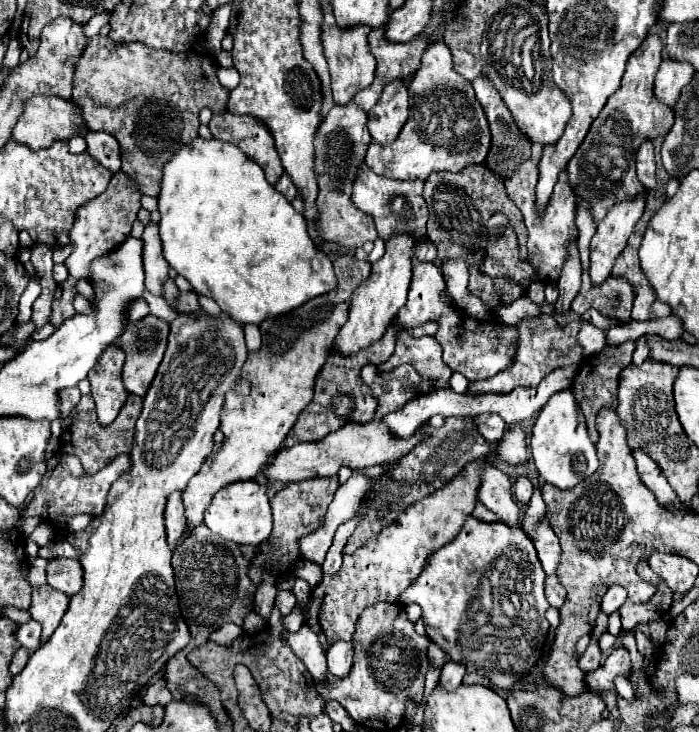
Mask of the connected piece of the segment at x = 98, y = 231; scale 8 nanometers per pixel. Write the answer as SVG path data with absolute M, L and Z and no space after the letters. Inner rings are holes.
M117 172L113 174L111 182L109 182L109 188L89 200L87 204L83 204L77 214L75 214L75 222L73 222L73 228L71 228L71 246L73 246L73 252L69 254L69 258L65 260L67 268L69 268L69 278L57 286L57 292L55 292L55 300L53 300L53 314L51 314L51 324L59 326L63 320L71 318L75 314L73 310L73 296L77 294L75 292L75 282L79 278L87 278L89 276L89 260L97 258L97 256L103 256L105 252L109 252L109 248L115 248L117 244L121 244L121 240L125 240L125 236L129 236L131 232L131 226L137 218L137 212L141 208L141 192L137 188L139 184L133 182L125 172Z

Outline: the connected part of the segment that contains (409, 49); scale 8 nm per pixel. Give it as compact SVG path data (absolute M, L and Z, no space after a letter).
M441 16L431 18L431 24L425 28L423 38L411 40L409 44L389 44L383 36L383 30L373 28L369 32L369 46L371 46L371 54L377 60L375 80L373 80L370 90L363 90L355 95L354 101L357 106L368 112L378 102L379 94L381 94L383 86L387 84L387 80L407 78L409 74L413 74L419 68L421 54L427 46L425 36L429 36L439 24L441 24Z

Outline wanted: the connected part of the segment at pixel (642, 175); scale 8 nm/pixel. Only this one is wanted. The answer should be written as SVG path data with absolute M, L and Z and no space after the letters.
M643 142L637 152L637 176L645 188L657 186L657 166L655 166L655 150L653 142Z

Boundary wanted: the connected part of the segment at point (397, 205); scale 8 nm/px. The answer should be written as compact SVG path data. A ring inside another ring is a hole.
M365 164L361 166L361 172L357 174L357 180L353 184L353 196L351 196L353 204L363 210L365 214L369 214L377 226L377 232L383 240L391 240L397 234L409 234L413 236L413 240L425 242L427 240L427 202L423 198L423 182L421 180L391 180L391 178L383 178L377 176L375 172L371 172L371 168L367 168Z

